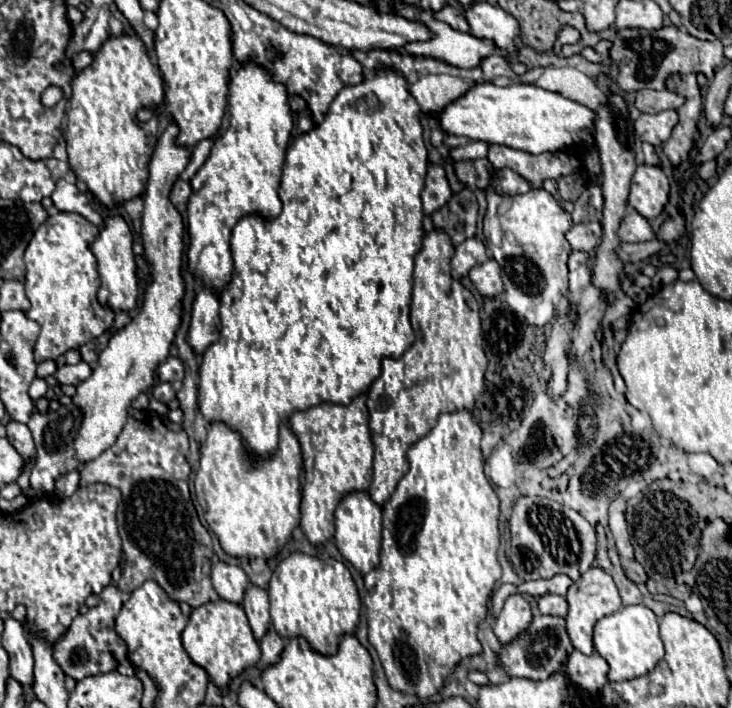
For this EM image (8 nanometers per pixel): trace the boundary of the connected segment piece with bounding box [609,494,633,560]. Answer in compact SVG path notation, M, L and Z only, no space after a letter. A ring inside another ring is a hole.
M617 494L609 506L609 528L613 532L619 556L623 560L633 558L633 546L629 542L629 534L627 534L627 522L625 522L625 512L623 512L623 498Z

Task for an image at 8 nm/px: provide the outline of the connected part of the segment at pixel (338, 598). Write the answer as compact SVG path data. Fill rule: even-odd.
M293 552L273 570L269 582L271 624L281 638L303 636L313 650L335 654L343 634L355 634L359 622L361 600L349 568L335 558L317 558L303 552Z

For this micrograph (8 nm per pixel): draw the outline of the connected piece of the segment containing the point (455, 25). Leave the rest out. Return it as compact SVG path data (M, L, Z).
M445 6L443 10L435 12L437 20L443 20L447 22L453 30L459 30L459 32L469 32L469 24L465 20L465 16L457 10L457 8L451 8L451 6Z

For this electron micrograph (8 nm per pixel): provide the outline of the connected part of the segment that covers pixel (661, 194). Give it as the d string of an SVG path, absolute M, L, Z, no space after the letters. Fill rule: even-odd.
M641 164L631 182L629 204L647 220L657 218L669 202L669 178L659 166Z

